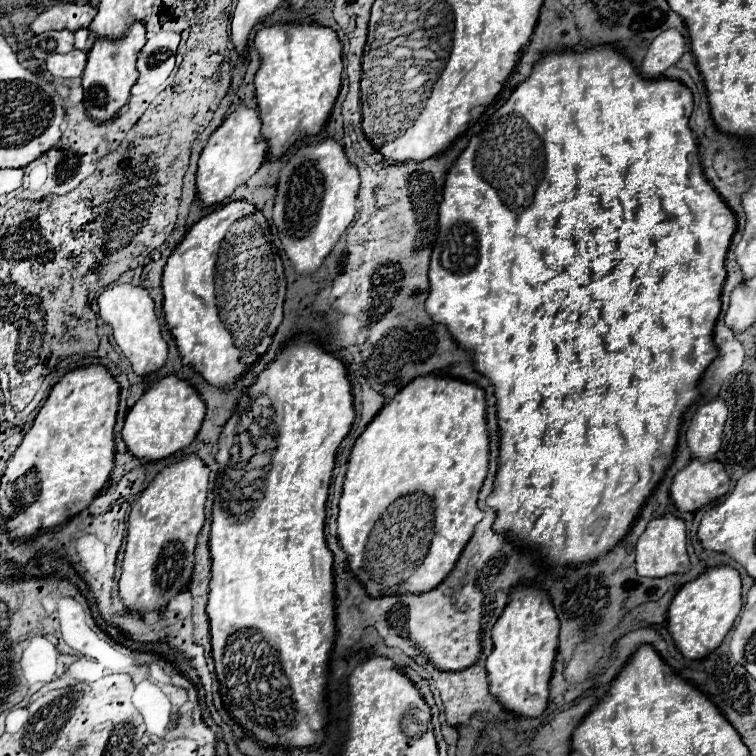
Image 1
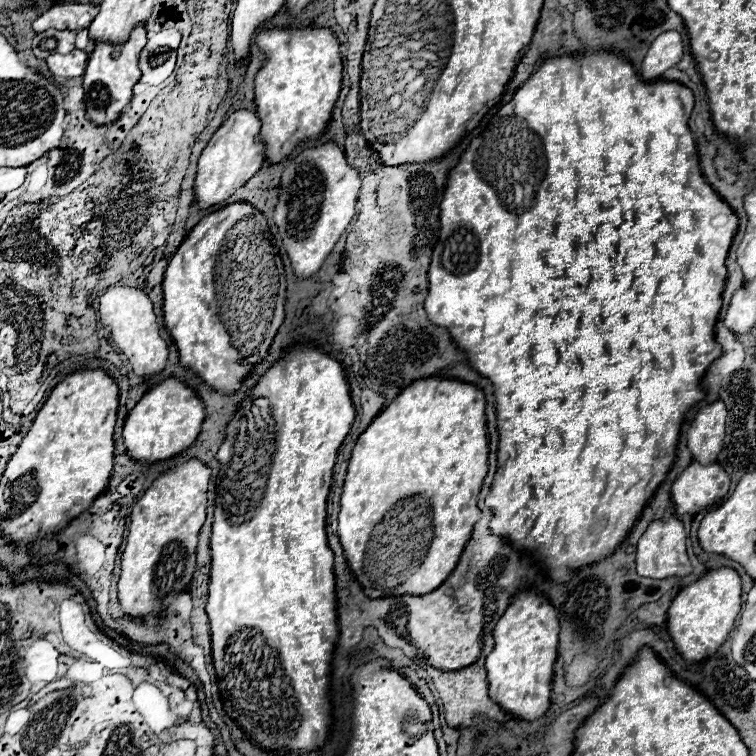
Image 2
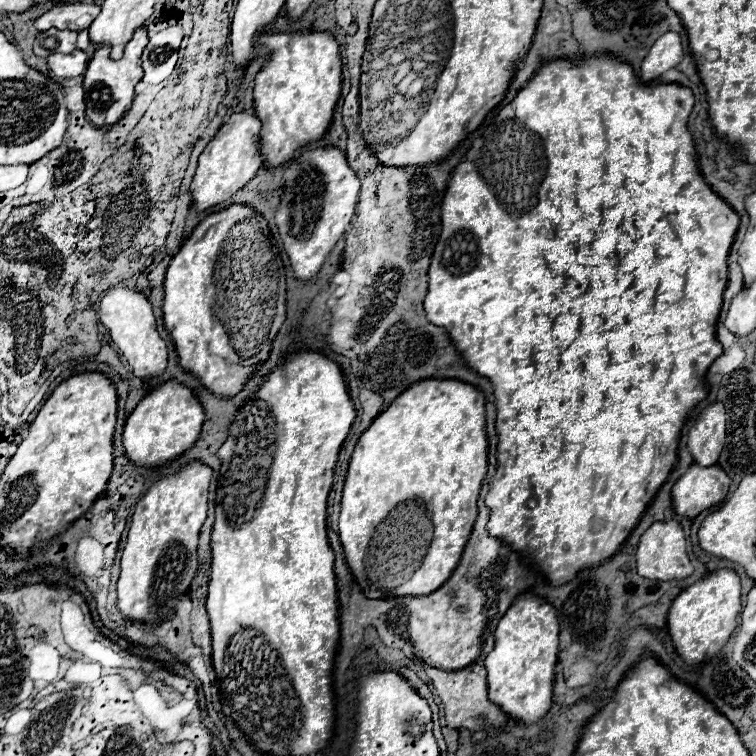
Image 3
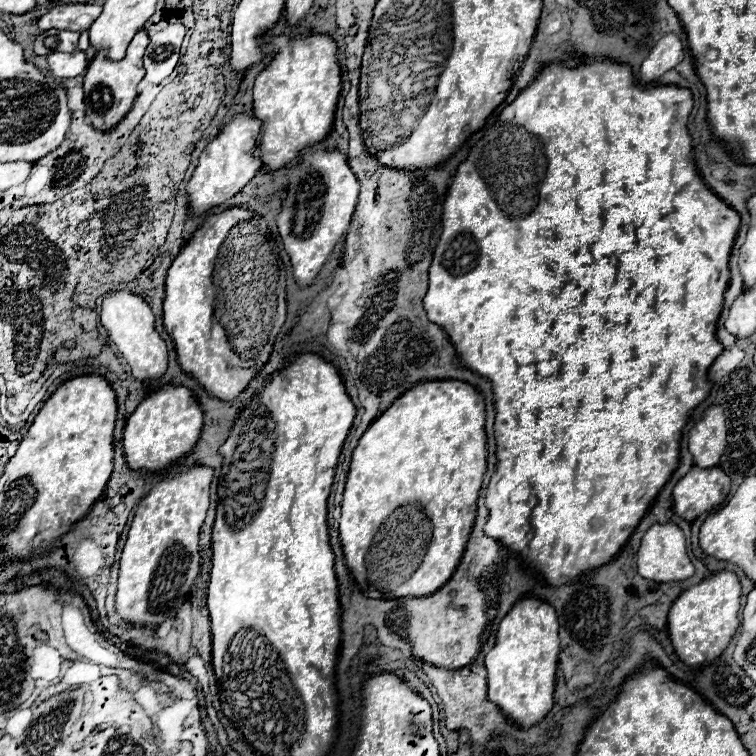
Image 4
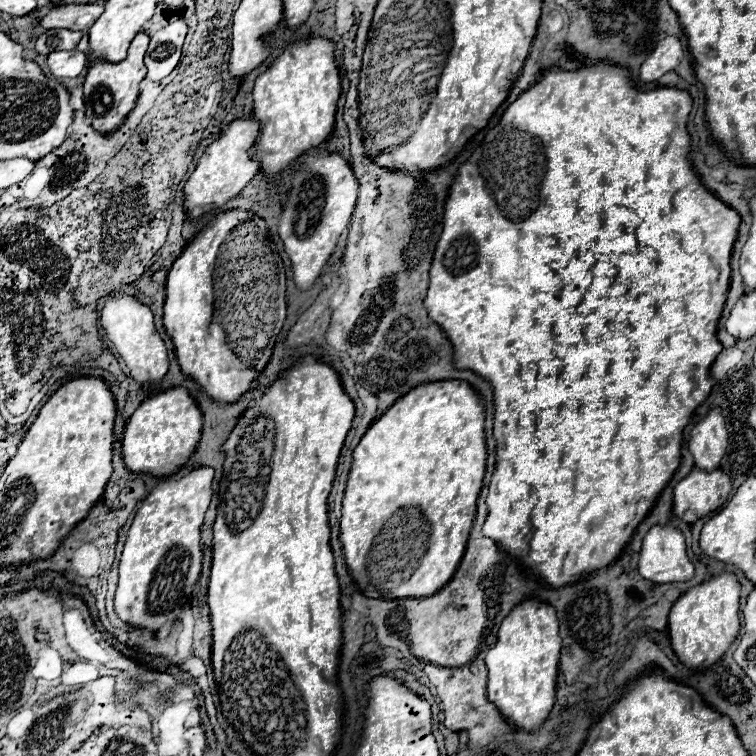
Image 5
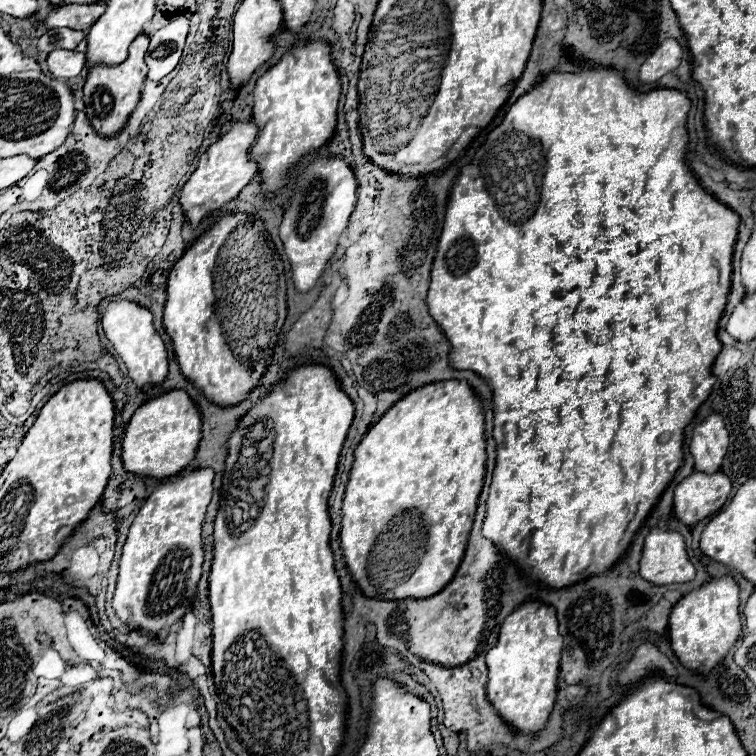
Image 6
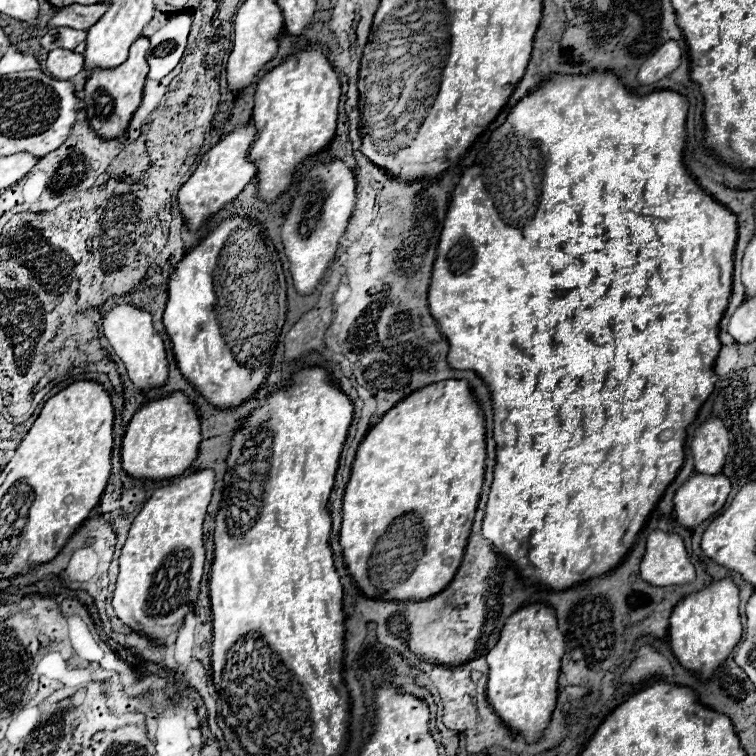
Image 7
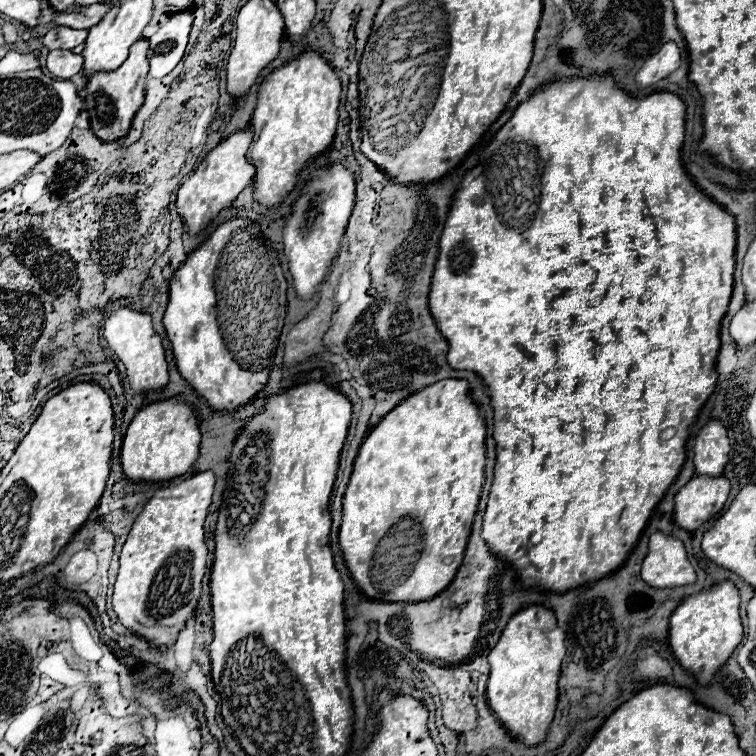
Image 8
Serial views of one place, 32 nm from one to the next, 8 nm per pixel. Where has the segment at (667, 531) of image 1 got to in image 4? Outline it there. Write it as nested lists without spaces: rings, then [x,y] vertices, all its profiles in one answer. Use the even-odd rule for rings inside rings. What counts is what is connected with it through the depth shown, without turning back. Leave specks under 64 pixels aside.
[[[674,522],[650,526],[642,536],[636,556],[638,574],[648,580],[672,582],[694,574],[694,566],[686,554],[684,532]]]

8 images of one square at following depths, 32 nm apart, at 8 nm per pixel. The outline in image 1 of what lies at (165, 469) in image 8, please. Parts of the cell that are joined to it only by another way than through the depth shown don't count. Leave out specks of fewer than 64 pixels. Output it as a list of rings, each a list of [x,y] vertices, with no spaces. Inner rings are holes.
[[[174,374],[154,382],[142,398],[128,410],[122,438],[136,458],[160,460],[182,448],[186,448],[198,434],[198,428],[204,420],[206,406],[198,392],[184,380],[178,380]]]

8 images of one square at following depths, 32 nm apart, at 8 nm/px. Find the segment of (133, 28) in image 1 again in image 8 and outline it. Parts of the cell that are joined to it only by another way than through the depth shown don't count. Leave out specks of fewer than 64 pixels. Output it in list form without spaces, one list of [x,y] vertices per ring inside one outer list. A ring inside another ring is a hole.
[[[140,38],[130,46],[128,60],[112,72],[94,72],[86,84],[84,110],[90,116],[90,126],[98,138],[110,142],[128,134],[134,114],[144,102],[144,80],[148,74],[148,40]]]

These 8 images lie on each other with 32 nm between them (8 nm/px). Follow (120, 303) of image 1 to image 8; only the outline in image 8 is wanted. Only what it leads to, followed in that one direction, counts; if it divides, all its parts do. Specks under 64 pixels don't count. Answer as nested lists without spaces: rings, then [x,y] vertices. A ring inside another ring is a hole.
[[[122,306],[104,318],[104,338],[120,362],[126,366],[130,386],[136,392],[158,390],[168,384],[168,362],[162,346],[162,338],[152,328],[152,318],[146,312]]]

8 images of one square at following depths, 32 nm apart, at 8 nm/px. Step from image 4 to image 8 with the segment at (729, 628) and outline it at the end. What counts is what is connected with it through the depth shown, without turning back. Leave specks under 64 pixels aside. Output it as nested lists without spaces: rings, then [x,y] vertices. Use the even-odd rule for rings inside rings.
[[[724,580],[720,584],[714,584],[710,590],[688,596],[670,616],[670,648],[680,666],[692,672],[700,684],[712,684],[716,670],[742,642],[744,632],[738,606],[738,588],[730,580]]]

